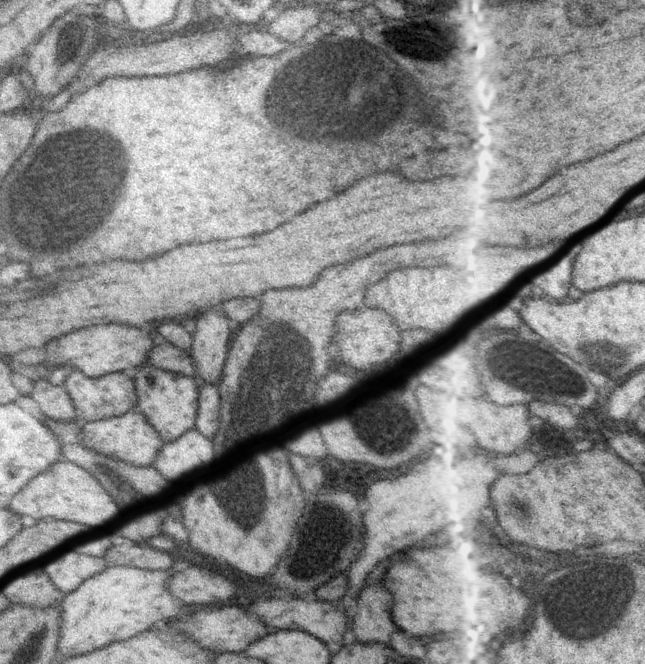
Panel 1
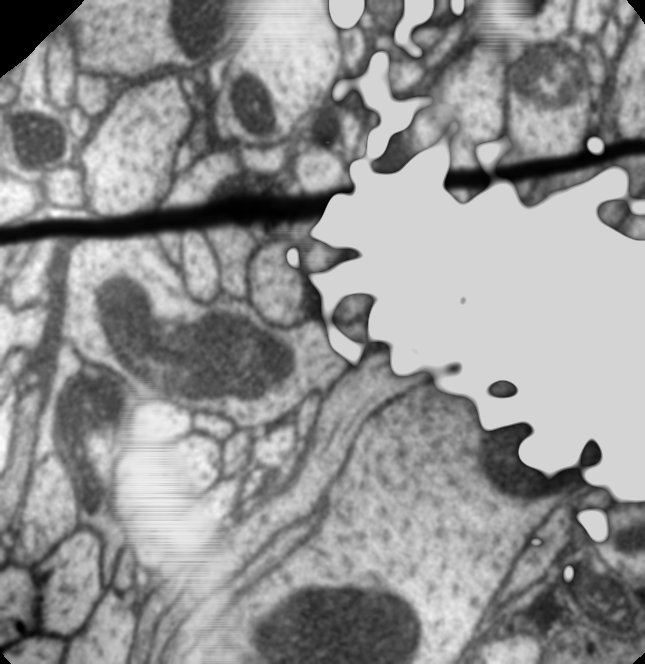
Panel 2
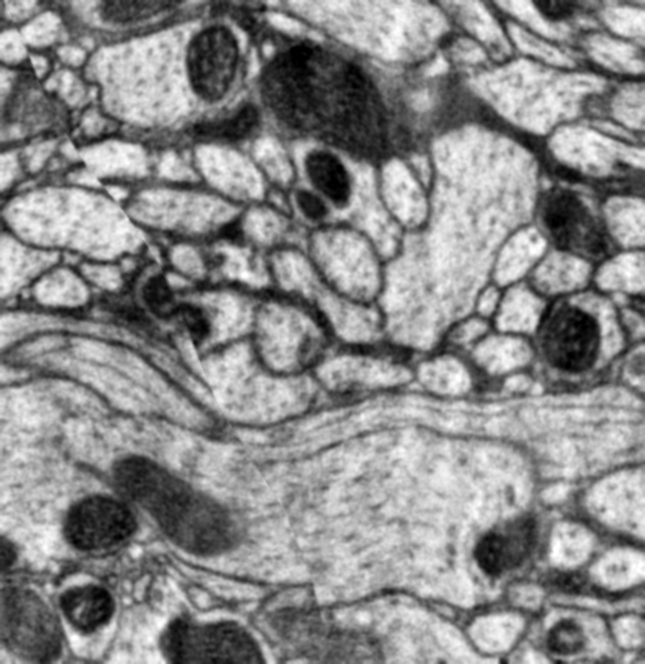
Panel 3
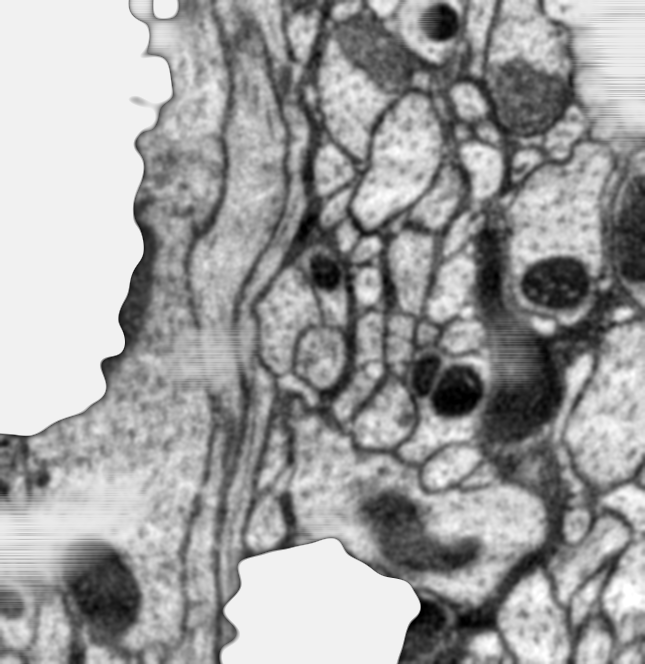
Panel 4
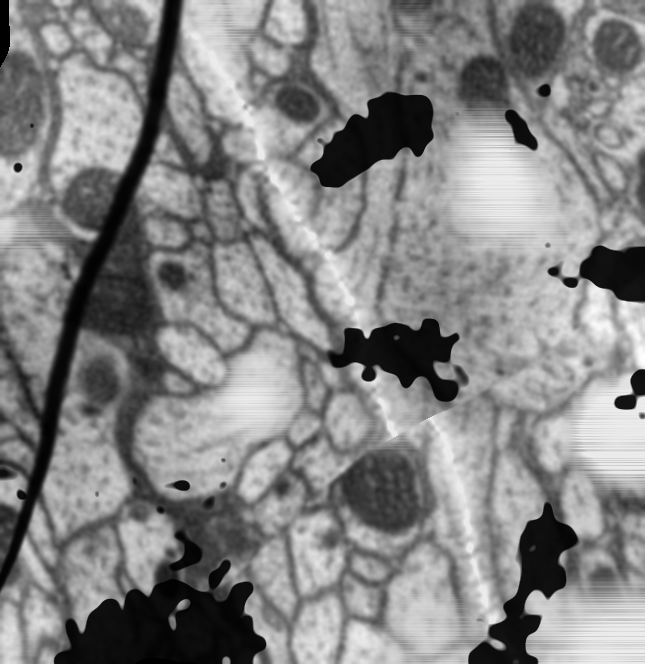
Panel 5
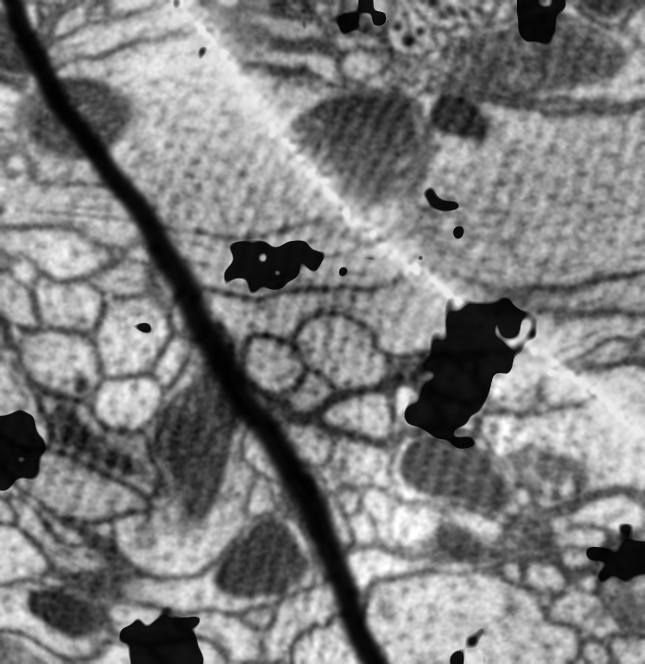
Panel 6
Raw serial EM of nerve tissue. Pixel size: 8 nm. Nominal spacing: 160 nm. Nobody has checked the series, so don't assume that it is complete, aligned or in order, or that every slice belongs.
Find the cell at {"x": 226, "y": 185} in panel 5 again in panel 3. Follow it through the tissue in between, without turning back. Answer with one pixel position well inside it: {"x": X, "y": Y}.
{"x": 264, "y": 225}

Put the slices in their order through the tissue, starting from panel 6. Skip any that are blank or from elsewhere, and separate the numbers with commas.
6, 1, 2, 4, 3, 5

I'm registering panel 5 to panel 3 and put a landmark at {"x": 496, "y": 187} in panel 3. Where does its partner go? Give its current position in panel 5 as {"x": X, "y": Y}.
{"x": 179, "y": 458}

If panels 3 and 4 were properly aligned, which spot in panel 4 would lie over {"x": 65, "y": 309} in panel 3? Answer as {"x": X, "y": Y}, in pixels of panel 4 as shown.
{"x": 301, "y": 167}

